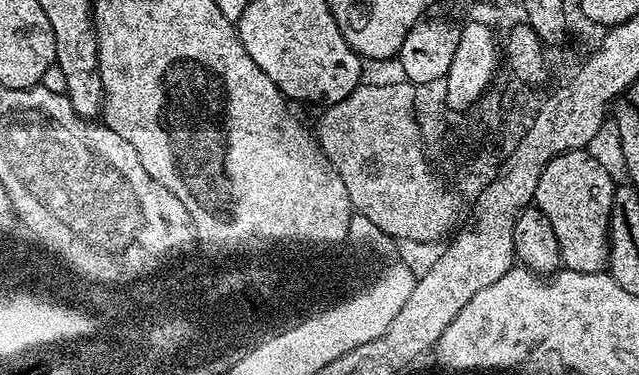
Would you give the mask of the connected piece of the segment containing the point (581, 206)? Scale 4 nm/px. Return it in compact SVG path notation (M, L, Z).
M592 151L560 152L539 174L535 207L547 214L559 242L561 263L570 272L604 272L609 262L609 219L615 180L592 156Z

